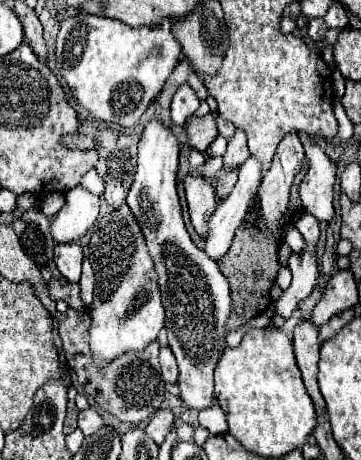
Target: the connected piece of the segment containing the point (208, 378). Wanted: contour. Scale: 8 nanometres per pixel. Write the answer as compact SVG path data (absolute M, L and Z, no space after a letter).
M152 119L138 141L136 173L126 195L126 203L140 223L158 271L166 309L168 343L180 369L178 389L182 393L182 401L186 407L198 409L214 403L214 369L226 349L226 321L232 309L232 299L230 285L218 269L218 263L192 243L184 227L180 199L176 193L178 155L180 143L174 133L160 119Z

